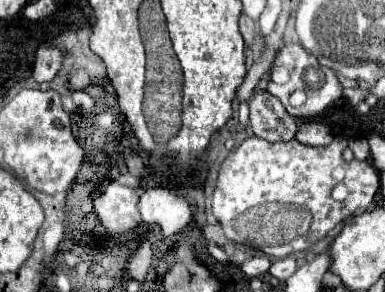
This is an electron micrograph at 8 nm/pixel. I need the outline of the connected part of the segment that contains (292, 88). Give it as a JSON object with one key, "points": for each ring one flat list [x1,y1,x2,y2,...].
{"points":[[300,43,284,45,278,51,278,55,270,67,266,91,280,99,280,103,284,105,288,115,300,117,300,119,310,119,310,117,320,115,330,103,334,103,336,99,342,97,342,85,340,85,338,77,334,73,318,75,316,57,306,53,306,49]]}

